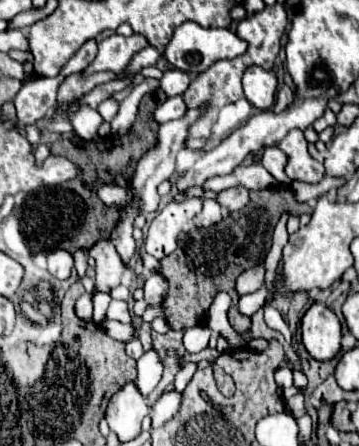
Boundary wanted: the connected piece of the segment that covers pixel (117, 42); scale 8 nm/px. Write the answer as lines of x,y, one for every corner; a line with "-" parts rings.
114,34
112,38
106,38
98,44
98,56
84,70
84,76
92,76
100,70
112,70
118,74
126,68
126,64
132,60
132,56
138,54
146,46
148,46
148,40
140,34
132,34
128,38

